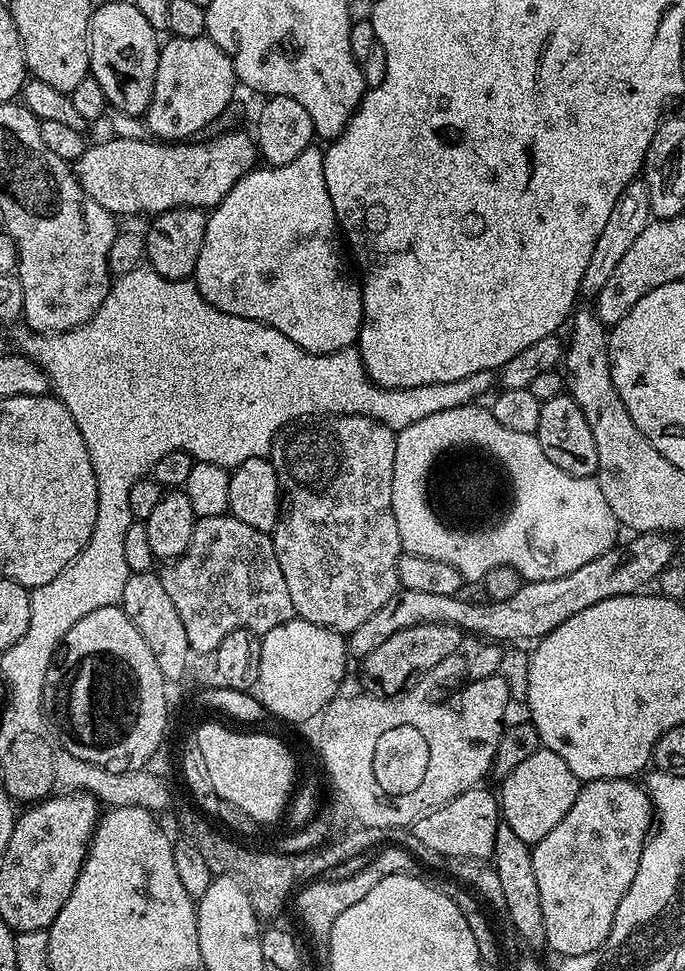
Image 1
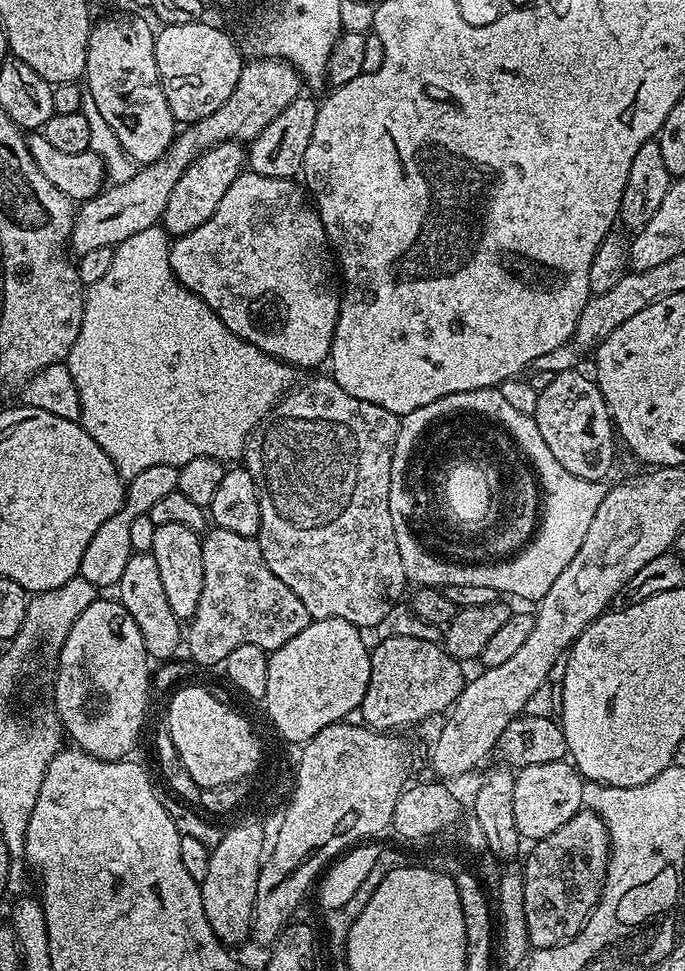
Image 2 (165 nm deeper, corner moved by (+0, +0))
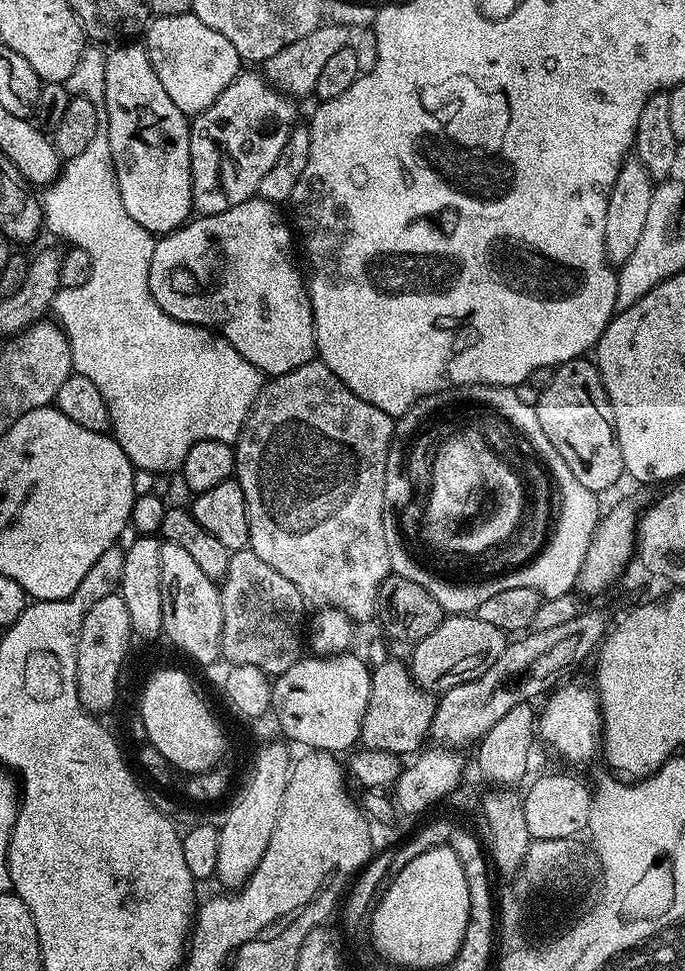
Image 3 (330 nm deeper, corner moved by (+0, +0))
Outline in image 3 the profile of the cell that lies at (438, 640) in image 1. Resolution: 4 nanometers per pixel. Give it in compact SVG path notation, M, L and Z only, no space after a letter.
M395 658L386 659L371 673L370 702L362 718L359 743L368 749L386 751L399 756L419 751L423 740L429 739L437 701L417 686L405 661L403 664Z

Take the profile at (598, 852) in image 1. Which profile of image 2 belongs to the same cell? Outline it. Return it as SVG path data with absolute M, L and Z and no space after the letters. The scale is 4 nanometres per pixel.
M581 810L566 822L566 826L558 826L554 834L535 841L528 852L528 861L522 864L524 889L526 890L526 930L528 942L533 949L553 948L559 944L570 942L584 929L600 893L604 891L604 879L608 873L608 826L598 813Z

